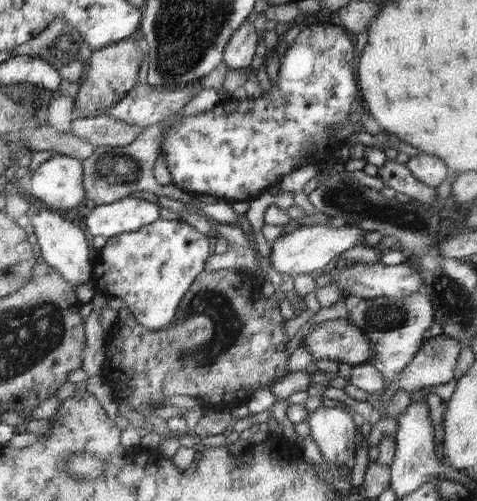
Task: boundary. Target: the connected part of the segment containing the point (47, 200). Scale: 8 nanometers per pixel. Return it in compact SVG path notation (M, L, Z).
M59 154L34 170L30 179L33 200L56 211L73 209L84 199L82 163Z

